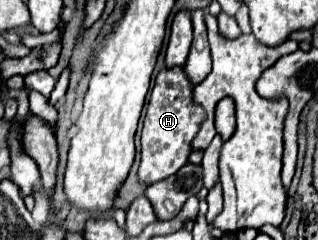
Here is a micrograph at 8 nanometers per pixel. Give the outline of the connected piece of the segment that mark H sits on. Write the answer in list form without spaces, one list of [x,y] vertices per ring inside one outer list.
[[[182,67],[162,69],[156,77],[156,85],[150,93],[148,111],[142,129],[142,163],[140,181],[150,185],[174,175],[182,165],[186,165],[190,155],[190,143],[196,137],[200,123],[204,121],[204,109],[192,101],[192,85],[184,75]]]

